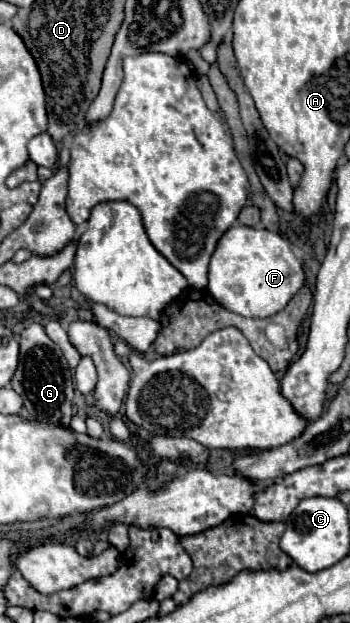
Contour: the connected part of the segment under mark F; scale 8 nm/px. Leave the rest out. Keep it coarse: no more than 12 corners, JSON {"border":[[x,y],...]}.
{"border":[[237,223],[217,243],[207,291],[265,319],[303,287],[279,233]]}

